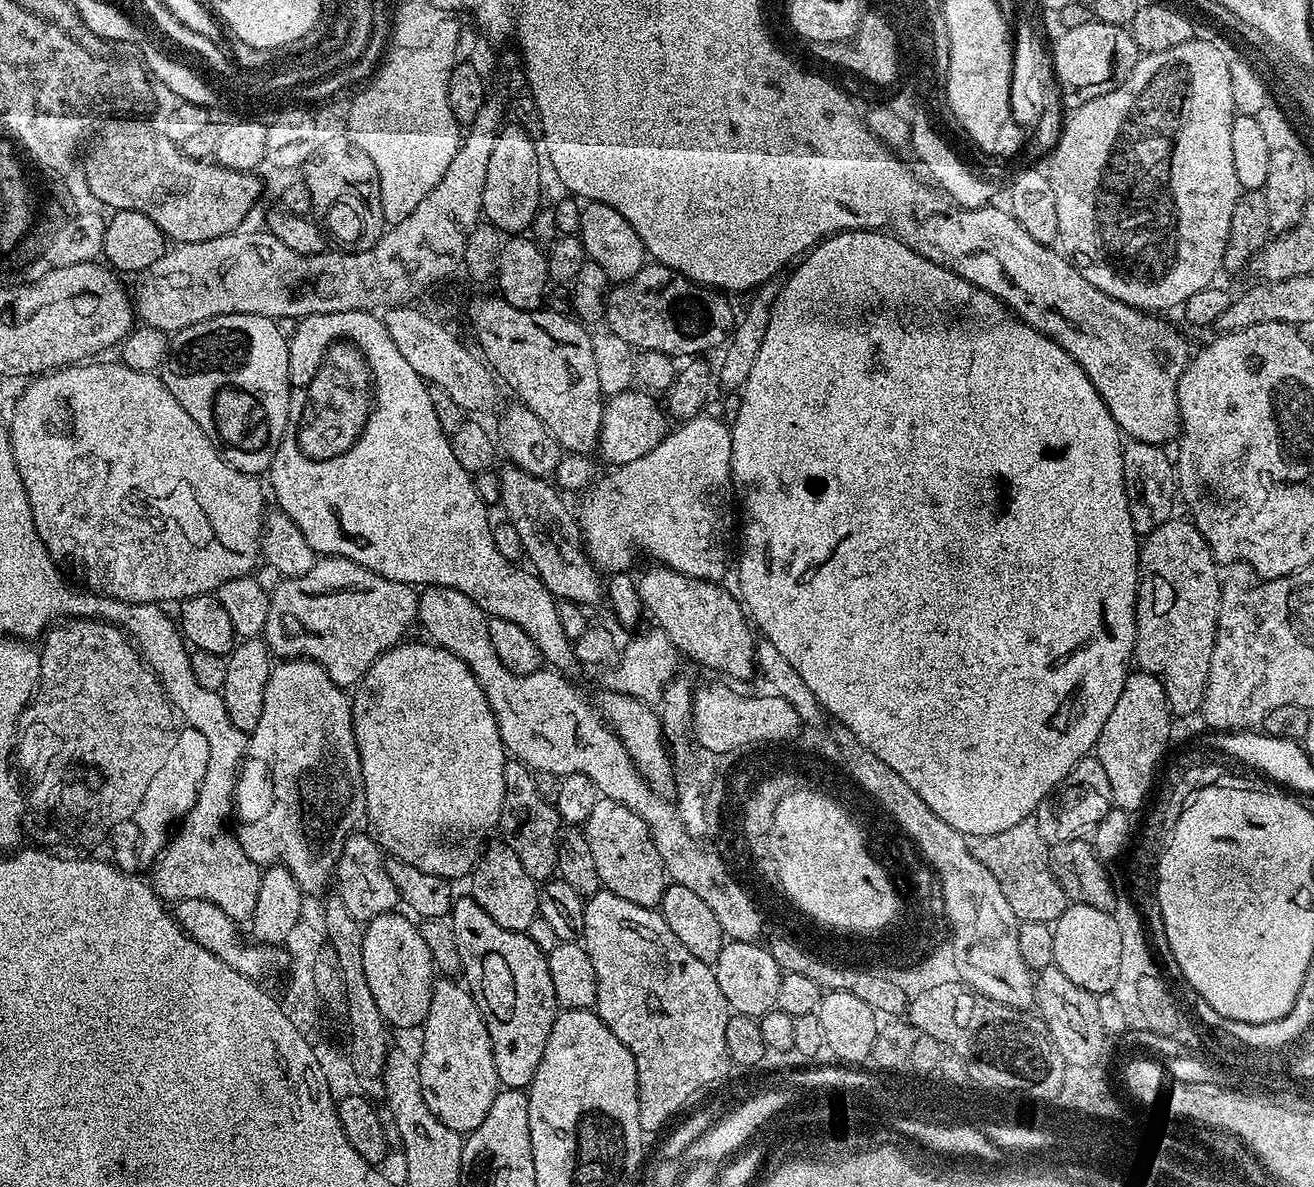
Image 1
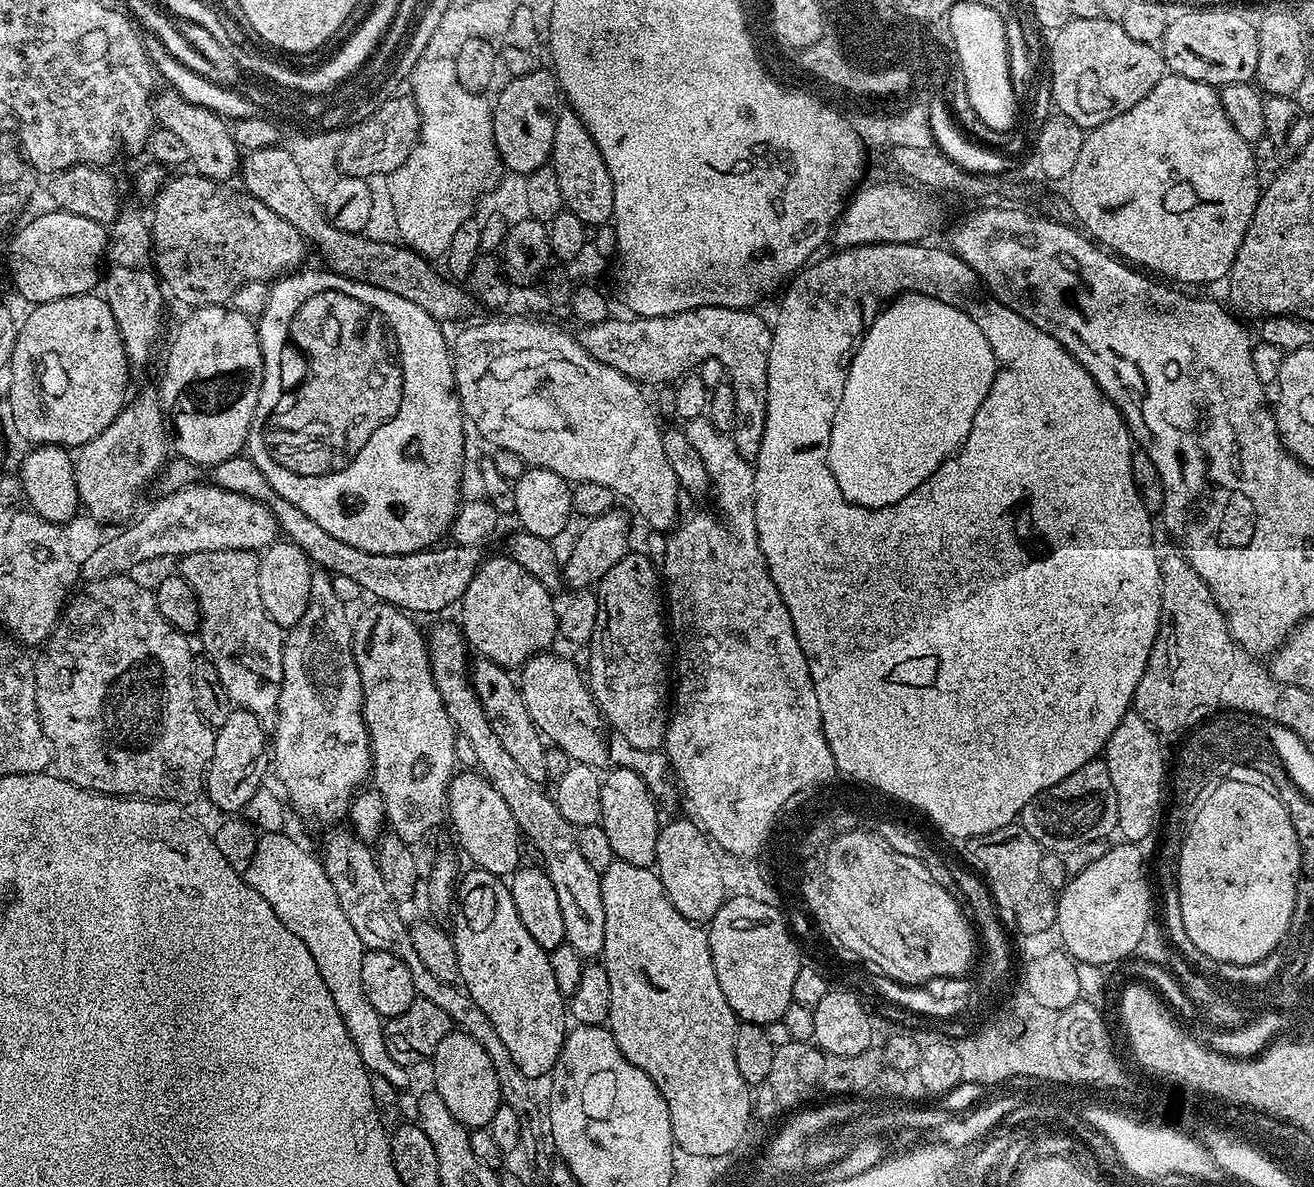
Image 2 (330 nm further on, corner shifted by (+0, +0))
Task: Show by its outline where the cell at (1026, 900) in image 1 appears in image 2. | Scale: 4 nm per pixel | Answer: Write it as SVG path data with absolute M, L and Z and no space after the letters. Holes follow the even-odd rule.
M1013 822L1001 828L993 828L990 834L971 837L963 848L968 855L967 867L983 877L993 901L1001 909L1004 907L1012 911L1018 931L1036 936L1055 925L1057 897L1053 889L1048 888L1046 882L1042 882L1040 863L1044 852L1040 844L1034 842L1034 838L1030 838L1030 834L1026 834L1026 830L1019 823Z

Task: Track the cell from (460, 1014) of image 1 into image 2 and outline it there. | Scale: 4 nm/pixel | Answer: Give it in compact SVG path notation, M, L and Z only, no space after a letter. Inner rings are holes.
M453 1030L449 1036L438 1042L436 1053L430 1057L432 1076L436 1079L434 1090L446 1102L446 1110L458 1118L465 1128L487 1128L490 1118L494 1118L494 1110L502 1103L498 1090L498 1078L494 1074L494 1066L490 1057L474 1038L470 1038L459 1030Z

